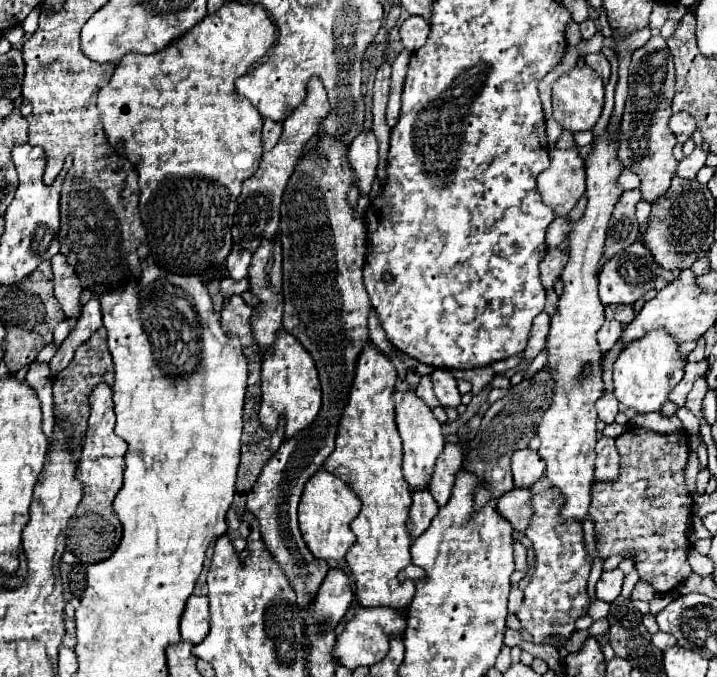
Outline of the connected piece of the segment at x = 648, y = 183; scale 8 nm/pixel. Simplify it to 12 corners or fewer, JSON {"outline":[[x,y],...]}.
{"outline":[[661,35],[637,49],[619,161],[645,201],[671,185],[673,55]]}

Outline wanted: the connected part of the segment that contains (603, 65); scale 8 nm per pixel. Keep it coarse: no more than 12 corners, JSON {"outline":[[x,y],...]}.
{"outline":[[603,53],[585,55],[593,71],[609,81],[611,65]]}

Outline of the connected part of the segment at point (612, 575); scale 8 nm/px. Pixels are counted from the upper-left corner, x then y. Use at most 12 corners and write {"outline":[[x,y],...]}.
{"outline":[[603,571],[595,593],[601,601],[615,601],[621,593],[623,573]]}

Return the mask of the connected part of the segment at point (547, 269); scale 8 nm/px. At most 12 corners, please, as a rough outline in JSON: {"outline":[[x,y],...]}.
{"outline":[[549,249],[541,261],[541,281],[547,291],[561,277],[569,253]]}

